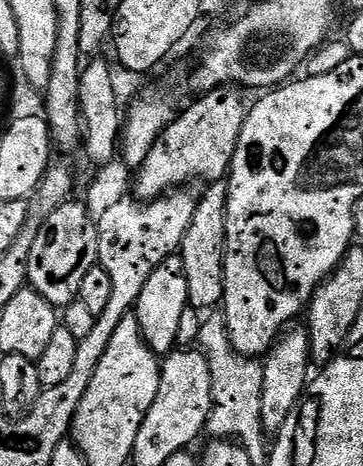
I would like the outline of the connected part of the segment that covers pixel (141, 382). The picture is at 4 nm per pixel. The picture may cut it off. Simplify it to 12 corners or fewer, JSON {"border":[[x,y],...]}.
{"border":[[137,314],[120,326],[80,398],[104,409],[96,435],[140,431],[156,401],[162,365]]}

